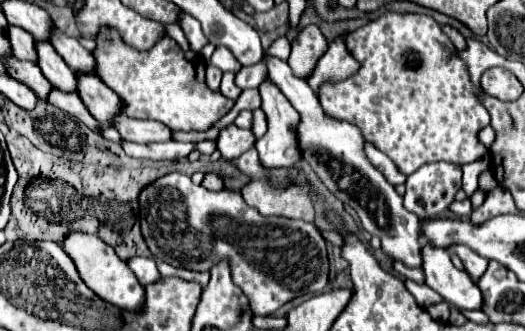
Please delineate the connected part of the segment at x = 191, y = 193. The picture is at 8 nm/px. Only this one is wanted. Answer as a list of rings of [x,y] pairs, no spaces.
[[[166,173],[140,191],[140,229],[142,237],[154,257],[160,257],[172,267],[192,271],[208,271],[220,257],[232,261],[232,279],[244,291],[254,315],[270,315],[284,303],[304,293],[320,293],[328,285],[328,257],[326,241],[318,227],[306,221],[292,221],[286,217],[260,217],[256,209],[246,205],[240,193],[234,191],[208,191],[194,185],[184,173]]]

